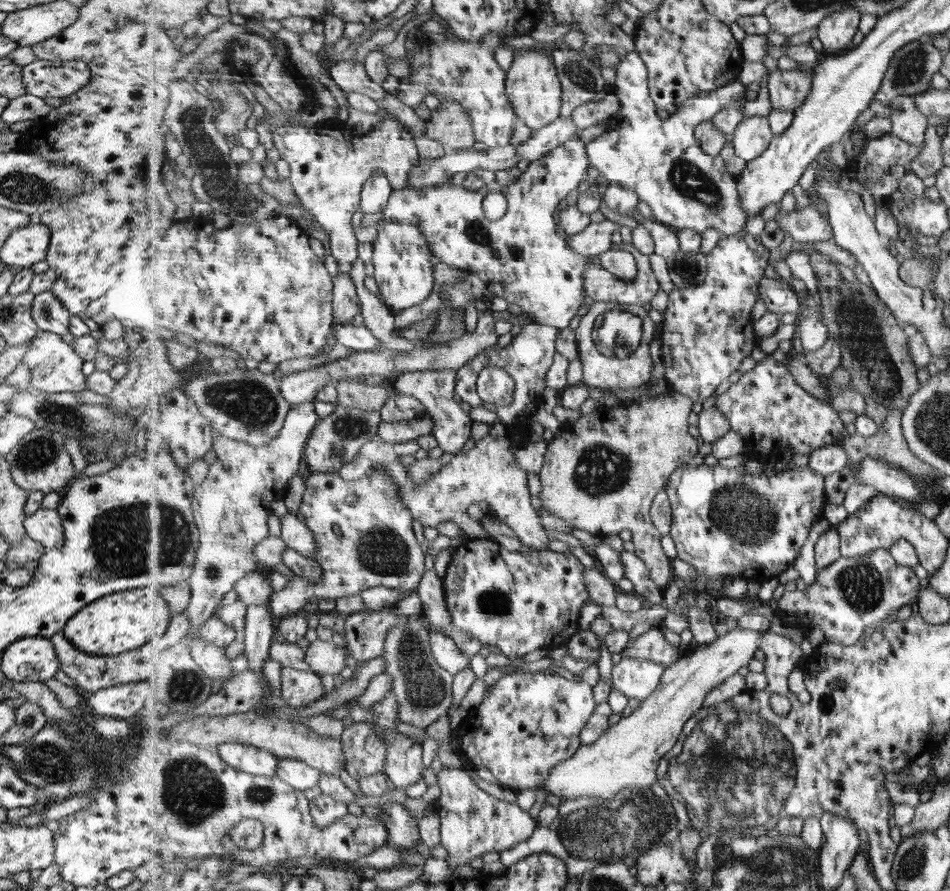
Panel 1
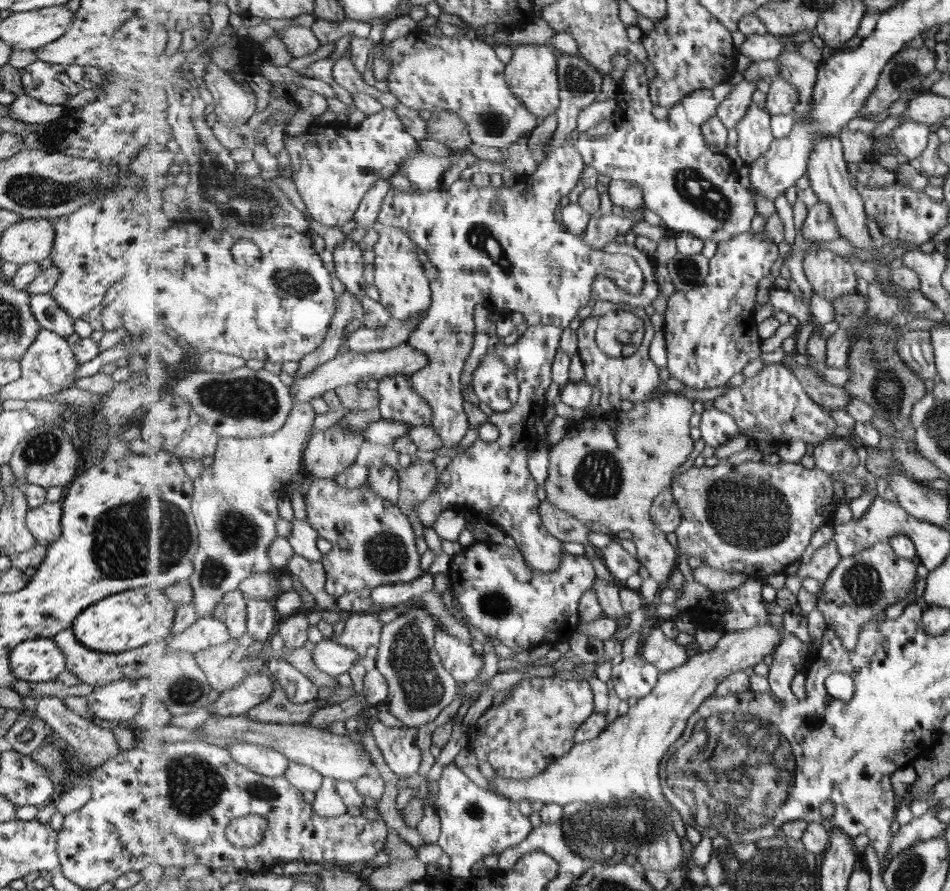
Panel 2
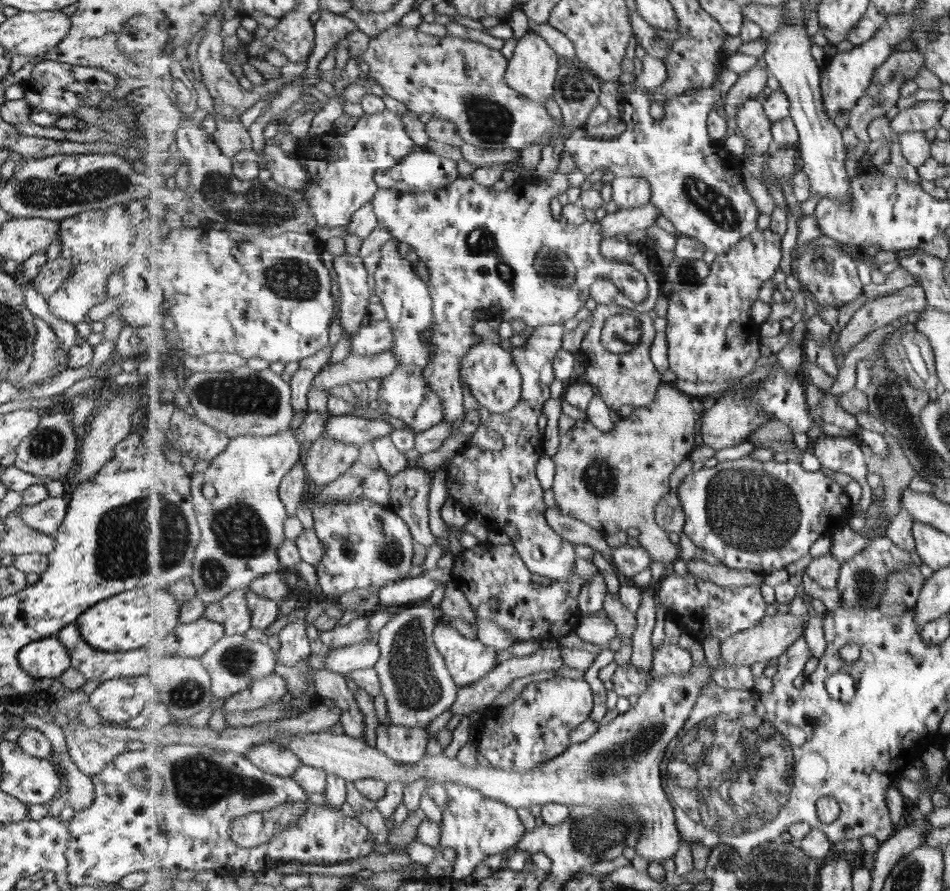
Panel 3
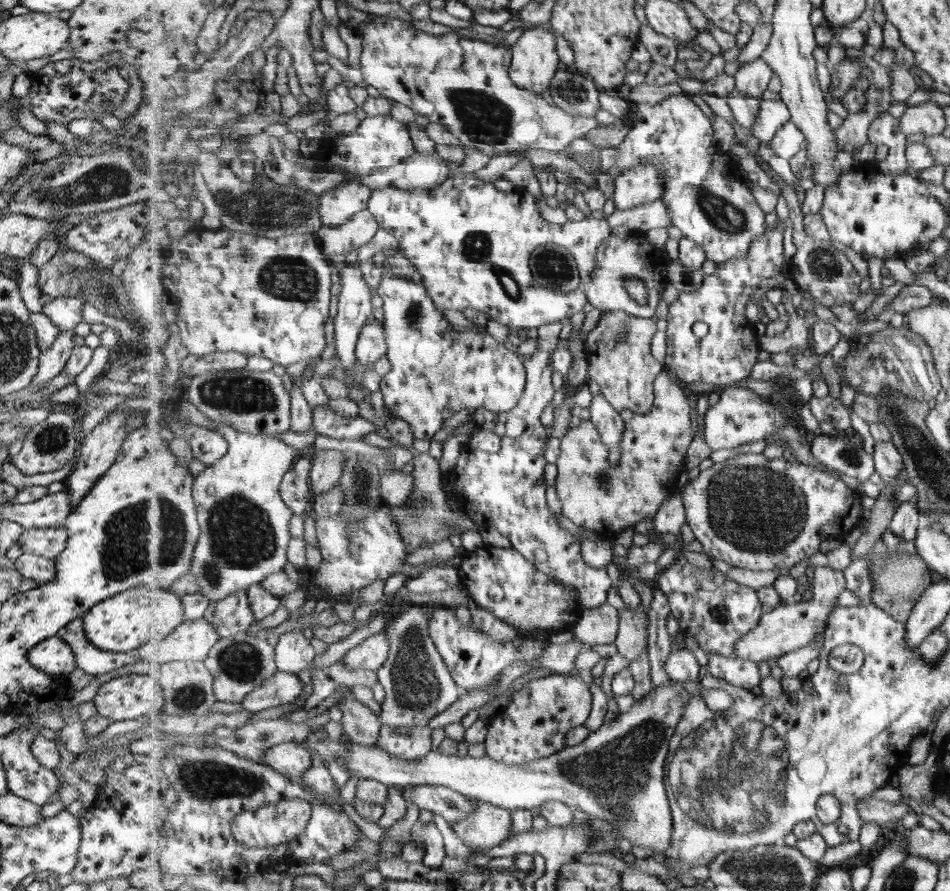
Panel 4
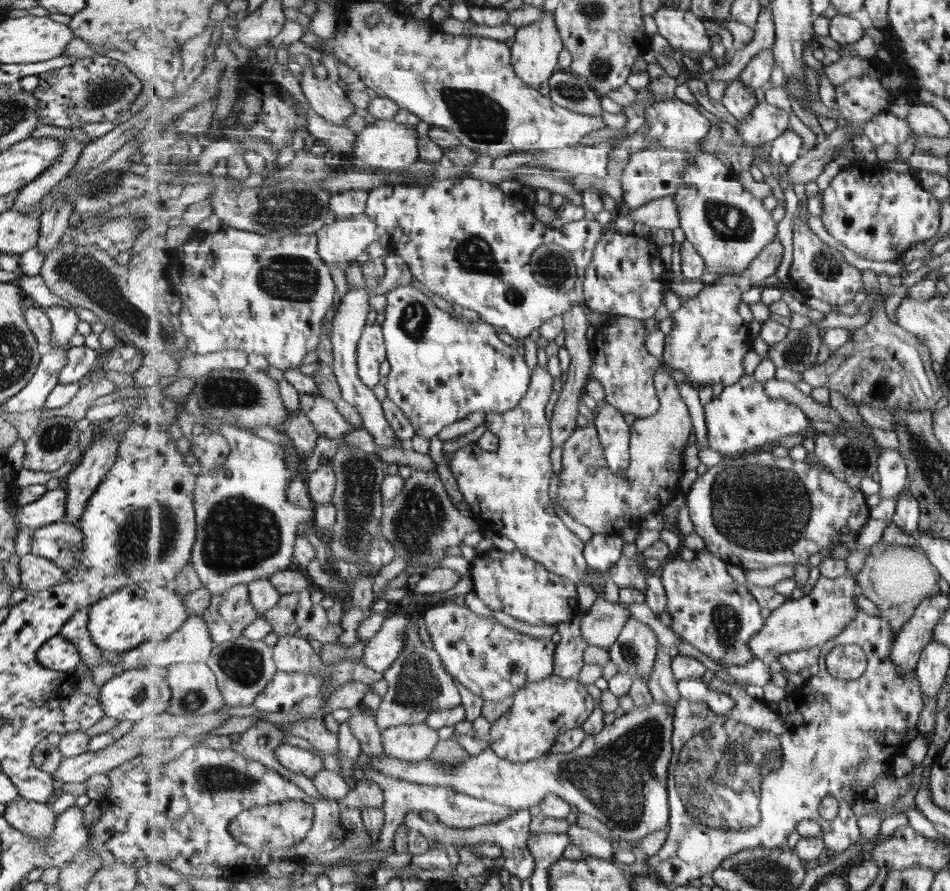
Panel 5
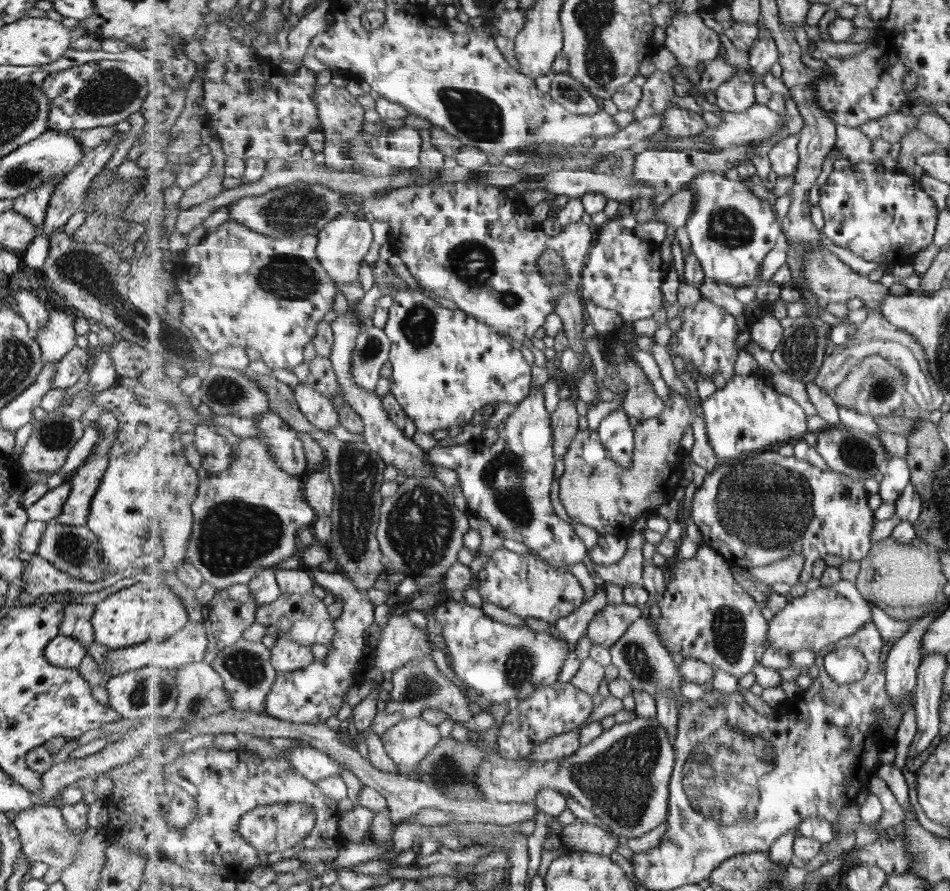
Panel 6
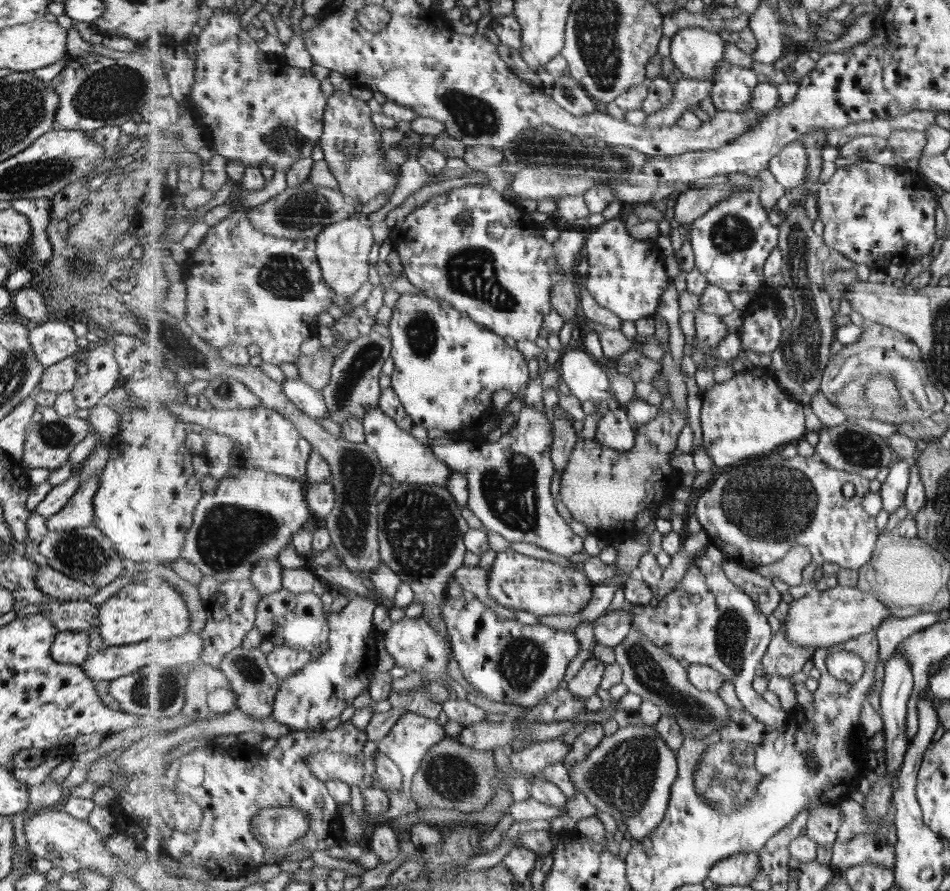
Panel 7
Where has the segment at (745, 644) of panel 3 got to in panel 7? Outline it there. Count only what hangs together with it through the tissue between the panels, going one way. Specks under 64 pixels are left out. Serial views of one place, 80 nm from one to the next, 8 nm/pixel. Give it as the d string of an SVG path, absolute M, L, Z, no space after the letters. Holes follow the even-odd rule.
M837 584L829 590L815 590L799 600L793 600L784 624L784 632L790 642L812 648L827 648L873 632L892 616L888 605L881 602L875 593L864 591L859 586Z

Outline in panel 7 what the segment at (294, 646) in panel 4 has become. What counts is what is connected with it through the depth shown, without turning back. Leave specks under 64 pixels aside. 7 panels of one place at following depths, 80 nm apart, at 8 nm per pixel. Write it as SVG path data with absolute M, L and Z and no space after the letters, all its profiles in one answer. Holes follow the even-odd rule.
M289 645L274 647L268 655L268 665L280 678L291 677L311 662L311 651L297 649Z

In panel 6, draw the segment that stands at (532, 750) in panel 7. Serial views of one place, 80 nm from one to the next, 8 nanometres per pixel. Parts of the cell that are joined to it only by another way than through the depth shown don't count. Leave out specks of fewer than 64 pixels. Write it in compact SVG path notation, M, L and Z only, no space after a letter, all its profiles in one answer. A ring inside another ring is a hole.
M571 731L557 735L541 747L537 747L527 762L555 762L561 758L567 758L580 750L581 748L581 731Z

